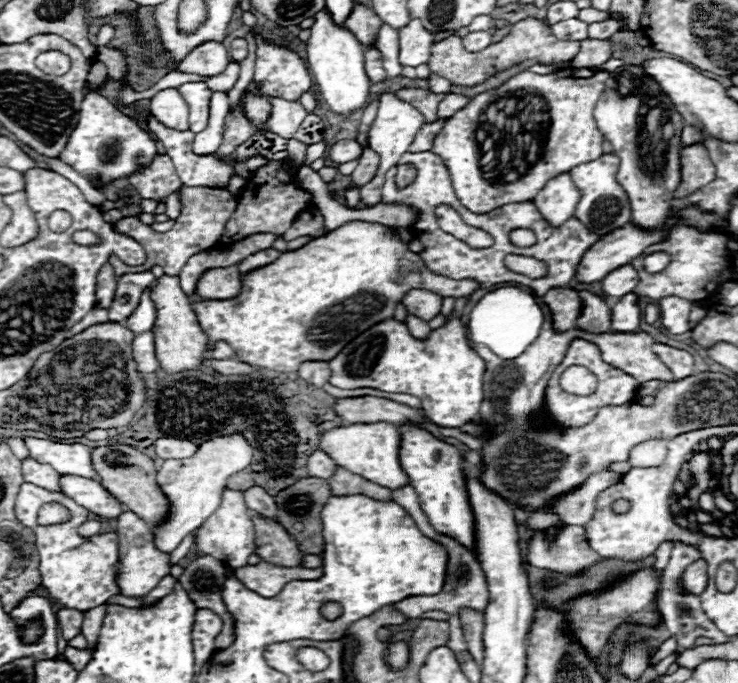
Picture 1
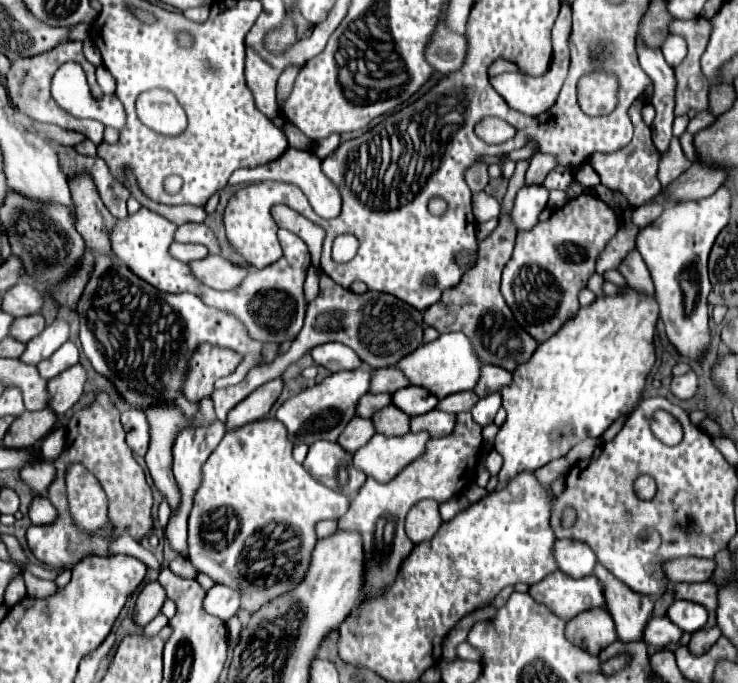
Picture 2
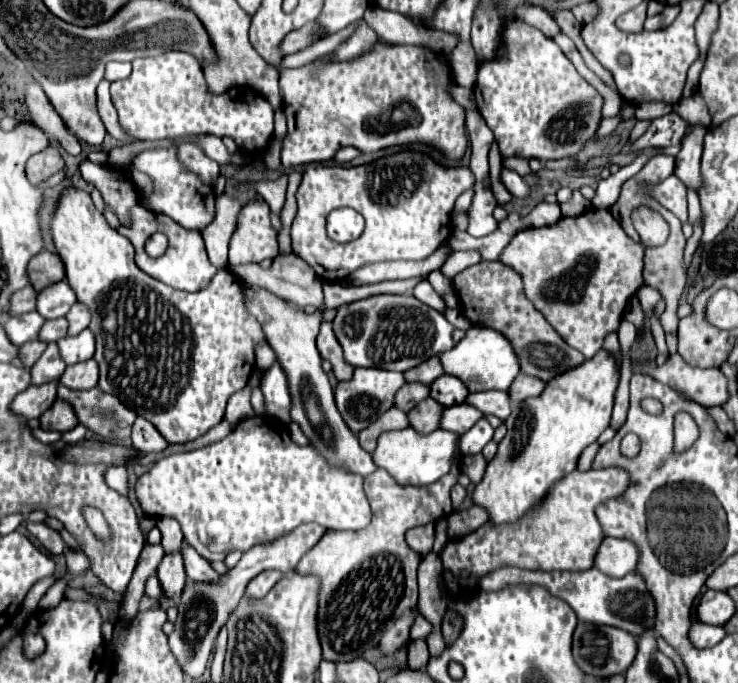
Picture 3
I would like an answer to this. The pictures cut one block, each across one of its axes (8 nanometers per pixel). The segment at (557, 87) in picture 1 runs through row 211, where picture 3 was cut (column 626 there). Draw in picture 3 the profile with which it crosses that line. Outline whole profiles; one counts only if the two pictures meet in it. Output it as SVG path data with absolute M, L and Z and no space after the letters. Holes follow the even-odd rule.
M618 466L590 472L574 470L552 488L546 502L540 502L540 506L526 514L516 526L484 524L476 532L448 542L440 554L448 592L468 590L468 594L472 594L476 592L478 578L502 566L526 570L590 570L594 566L594 554L598 554L598 546L604 538L596 506L622 496L628 488L630 474Z

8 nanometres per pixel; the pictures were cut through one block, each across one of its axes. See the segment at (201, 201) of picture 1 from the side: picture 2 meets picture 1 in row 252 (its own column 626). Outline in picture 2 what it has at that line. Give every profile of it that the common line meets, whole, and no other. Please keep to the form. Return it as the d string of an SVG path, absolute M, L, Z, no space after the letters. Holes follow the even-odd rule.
M637 99L630 107L630 112L628 112L634 126L634 138L632 138L628 146L624 146L618 152L612 152L612 154L602 154L600 158L590 158L590 166L598 172L602 184L608 186L608 188L612 188L612 190L622 192L634 208L650 202L654 196L658 196L658 192L662 188L660 182L658 182L658 178L656 178L660 152L654 150L650 128L644 124L644 120L640 116L640 108L643 108L643 106L644 101Z

